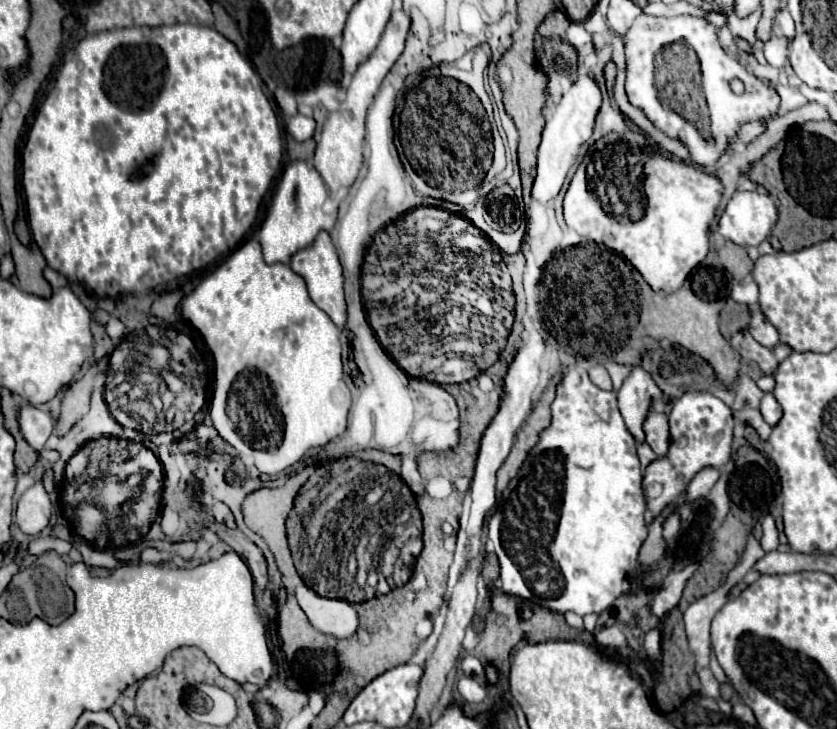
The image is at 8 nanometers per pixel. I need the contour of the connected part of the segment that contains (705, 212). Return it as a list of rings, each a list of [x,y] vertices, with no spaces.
[[[641,130],[629,131],[625,138],[617,132],[599,138],[593,146],[589,146],[571,178],[563,198],[563,216],[570,233],[568,237],[576,237],[580,243],[597,242],[623,254],[655,292],[663,290],[669,296],[681,288],[693,268],[699,266],[711,250],[709,226],[721,204],[723,184],[717,176],[707,174],[703,168],[685,164],[683,160],[673,160],[673,156],[665,156],[651,146],[653,144],[647,142]]]

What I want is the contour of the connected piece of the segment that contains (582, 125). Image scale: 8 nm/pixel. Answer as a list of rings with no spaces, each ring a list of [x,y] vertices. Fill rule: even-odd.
[[[571,22],[571,26],[567,28],[567,40],[577,52],[577,68],[571,72],[571,76],[573,76],[571,88],[561,96],[559,104],[553,110],[551,120],[545,124],[545,130],[543,130],[543,140],[539,146],[539,160],[537,160],[537,178],[533,184],[533,198],[539,202],[547,202],[547,200],[555,198],[557,192],[561,190],[565,176],[579,154],[579,148],[593,134],[595,120],[597,120],[597,114],[603,104],[603,94],[601,94],[599,82],[591,76],[589,68],[585,66],[587,54],[593,54],[593,50],[595,50],[591,32],[585,30],[583,22]]]

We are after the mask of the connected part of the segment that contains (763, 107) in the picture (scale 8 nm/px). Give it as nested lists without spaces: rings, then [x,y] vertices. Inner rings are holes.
[[[641,14],[641,16],[635,18],[633,26],[625,34],[625,54],[627,54],[625,90],[627,90],[629,100],[637,108],[641,108],[645,112],[645,116],[659,130],[663,130],[667,136],[679,138],[691,148],[691,142],[685,140],[685,118],[681,118],[681,116],[669,112],[669,108],[665,108],[665,102],[657,94],[655,74],[653,74],[653,70],[655,70],[655,66],[653,66],[655,52],[659,52],[661,48],[665,48],[669,44],[681,42],[681,40],[685,40],[685,44],[689,44],[697,52],[697,58],[701,62],[703,90],[705,90],[707,106],[709,106],[709,114],[711,114],[711,124],[709,124],[711,140],[707,142],[707,146],[705,144],[701,148],[693,146],[691,160],[695,164],[707,166],[707,164],[713,164],[723,154],[727,142],[735,136],[735,132],[739,132],[739,136],[735,138],[739,142],[751,142],[757,134],[761,134],[765,120],[771,118],[777,112],[779,96],[771,86],[763,84],[759,78],[751,76],[743,66],[739,66],[739,62],[733,56],[723,52],[723,48],[719,46],[713,24],[707,24],[705,20],[701,20],[697,16],[687,16],[687,14],[685,16],[673,16],[673,18],[659,18],[659,16],[651,16],[651,14]],[[733,78],[739,78],[745,84],[743,94],[735,94],[731,90],[729,82]]]

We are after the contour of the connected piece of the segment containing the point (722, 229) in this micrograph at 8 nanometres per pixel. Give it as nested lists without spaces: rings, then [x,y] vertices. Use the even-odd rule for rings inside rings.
[[[737,192],[719,220],[719,234],[741,246],[759,246],[777,224],[777,206],[769,196]]]

